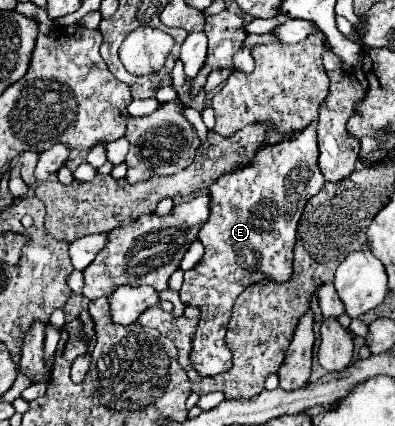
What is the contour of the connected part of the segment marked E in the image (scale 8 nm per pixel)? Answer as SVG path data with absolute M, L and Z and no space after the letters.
M308 125L292 139L286 139L268 149L260 149L256 153L256 159L248 167L242 167L232 175L220 177L216 183L210 185L212 215L198 233L198 239L204 245L204 257L196 267L184 273L184 285L180 289L180 299L184 301L184 305L192 305L200 309L200 321L192 337L192 349L190 349L190 361L198 375L214 377L232 367L232 353L224 343L224 333L236 297L248 285L266 279L276 283L286 283L292 277L292 249L296 243L296 225L300 221L306 201L312 195L316 195L324 187L324 183L326 179L318 169L316 127Z

